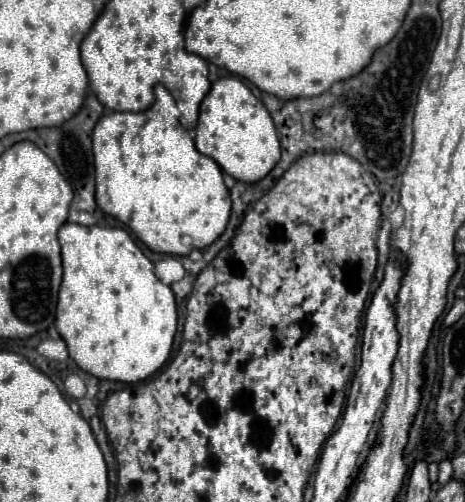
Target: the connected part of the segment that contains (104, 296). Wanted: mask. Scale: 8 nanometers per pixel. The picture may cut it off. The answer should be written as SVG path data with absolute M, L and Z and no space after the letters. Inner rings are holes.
M65 223L59 229L59 243L61 243L61 259L63 259L63 283L59 289L59 301L57 301L57 313L55 313L55 327L59 331L59 335L65 339L69 357L81 367L83 371L99 377L99 379L109 379L109 381L123 381L123 383L139 383L145 381L149 375L153 375L157 369L163 367L163 363L167 361L169 353L171 353L171 345L173 345L173 337L177 331L177 305L175 305L175 295L171 291L169 285L161 283L155 277L153 271L153 263L143 255L143 251L135 245L135 241L129 237L129 233L125 229L113 227L109 229L106 225L75 225L75 223Z

